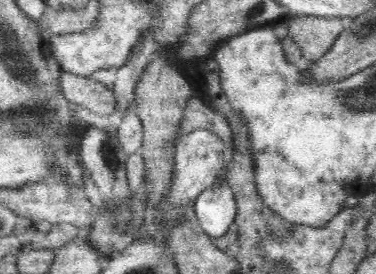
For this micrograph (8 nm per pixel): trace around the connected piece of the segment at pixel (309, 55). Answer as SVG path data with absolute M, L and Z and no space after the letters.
M294 16L285 23L289 28L288 36L300 46L304 59L312 64L316 64L321 58L326 56L331 47L338 40L338 37L347 28L347 21L338 17L317 17L317 16Z

